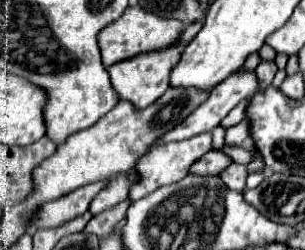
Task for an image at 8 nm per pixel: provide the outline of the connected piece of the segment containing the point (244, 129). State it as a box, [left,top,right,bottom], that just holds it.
[226,119,250,145]

